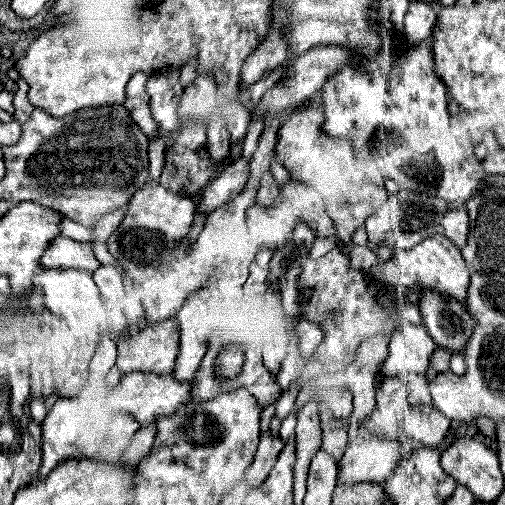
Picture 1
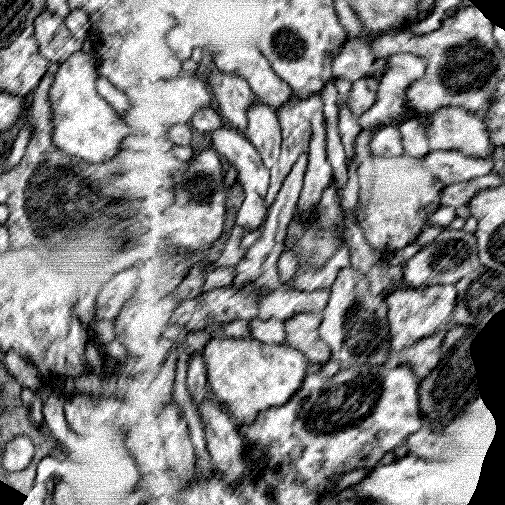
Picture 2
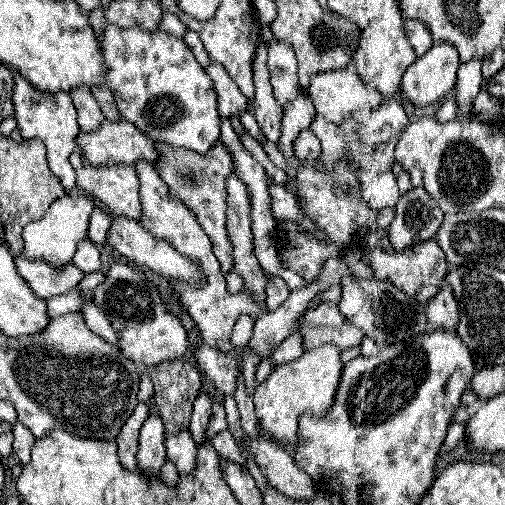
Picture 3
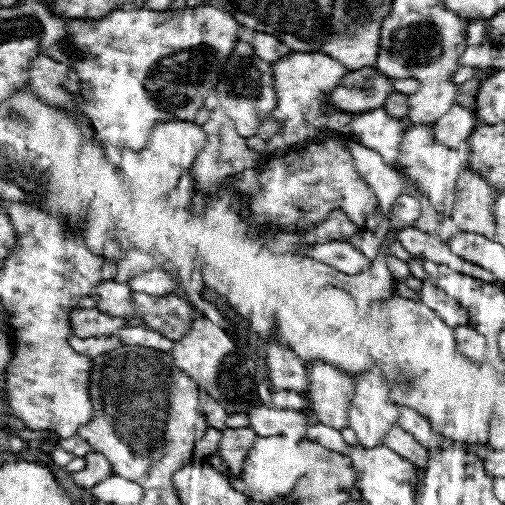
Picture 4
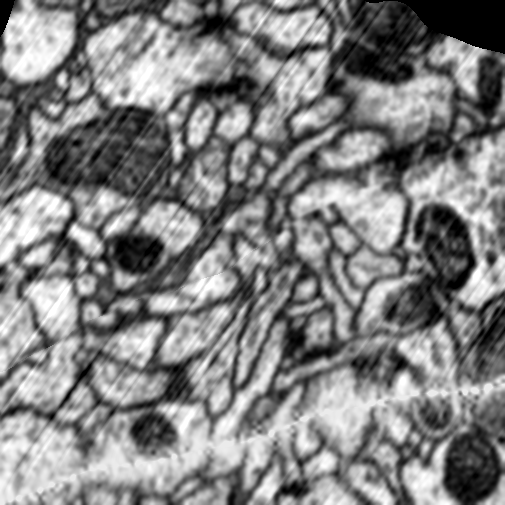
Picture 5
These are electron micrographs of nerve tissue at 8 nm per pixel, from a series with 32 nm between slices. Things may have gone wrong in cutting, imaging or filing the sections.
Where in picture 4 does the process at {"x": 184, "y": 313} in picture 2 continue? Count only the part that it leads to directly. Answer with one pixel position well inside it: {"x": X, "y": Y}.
{"x": 137, "y": 261}

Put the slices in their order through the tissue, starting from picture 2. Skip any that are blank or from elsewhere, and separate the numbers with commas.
2, 5, 3, 1, 4

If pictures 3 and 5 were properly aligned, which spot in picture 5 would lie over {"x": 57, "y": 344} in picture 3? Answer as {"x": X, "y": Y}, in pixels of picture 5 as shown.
{"x": 84, "y": 191}

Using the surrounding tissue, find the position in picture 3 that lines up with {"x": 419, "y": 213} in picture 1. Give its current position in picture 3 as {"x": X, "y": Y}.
{"x": 402, "y": 319}

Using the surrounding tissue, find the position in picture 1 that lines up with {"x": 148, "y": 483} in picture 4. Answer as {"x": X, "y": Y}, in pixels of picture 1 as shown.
{"x": 9, "y": 181}

